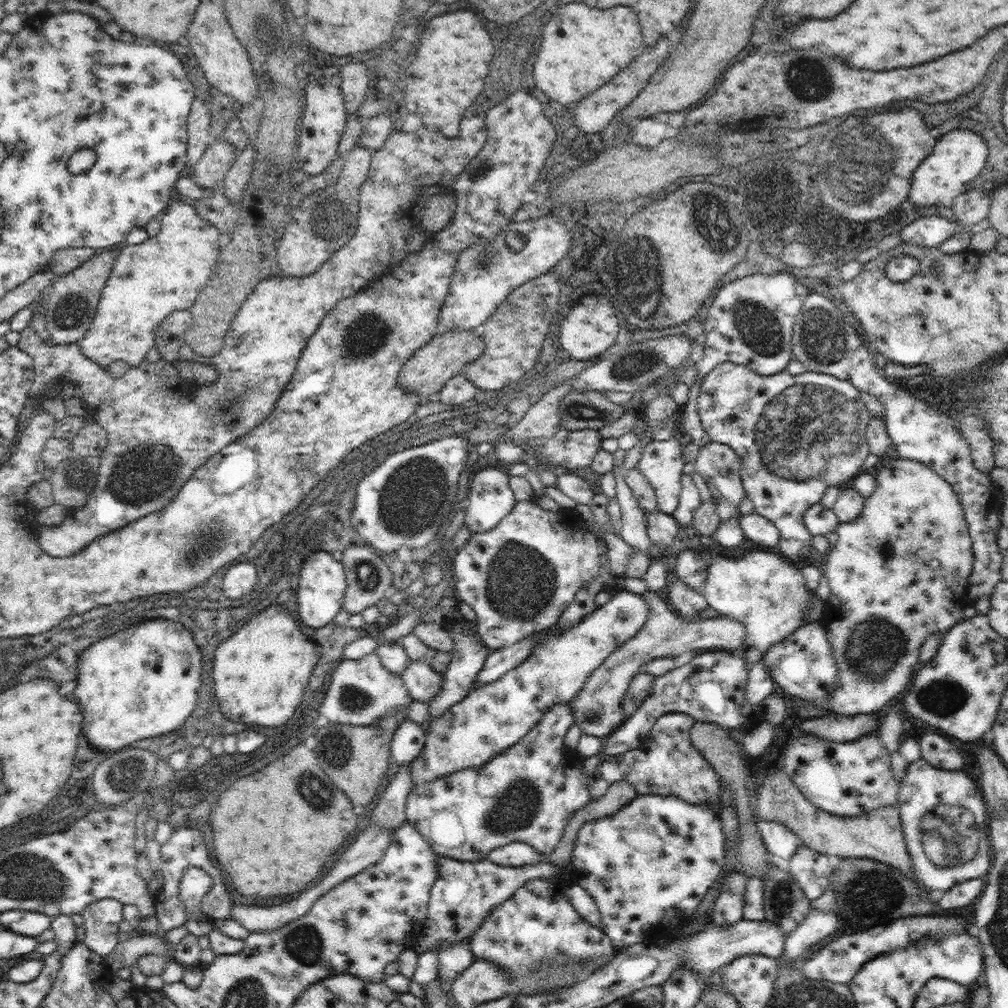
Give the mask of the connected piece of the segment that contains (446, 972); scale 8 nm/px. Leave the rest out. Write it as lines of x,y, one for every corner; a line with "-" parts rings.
471,938
456,941
439,950
438,974
449,985
476,959
472,953
470,942

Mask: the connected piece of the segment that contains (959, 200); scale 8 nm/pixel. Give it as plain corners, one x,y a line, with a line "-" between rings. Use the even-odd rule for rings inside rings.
972,187
954,200
952,210
961,226
971,227
984,219
989,219
990,206
991,198
988,198
982,189

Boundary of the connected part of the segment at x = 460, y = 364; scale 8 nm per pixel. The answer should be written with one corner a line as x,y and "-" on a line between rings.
454,329
452,331
437,333
431,341
416,350
402,366
398,376
398,383
408,389
408,392
416,392
423,400
433,392
439,392
454,375
460,373
470,362
476,360
484,353
485,341
481,338
479,330

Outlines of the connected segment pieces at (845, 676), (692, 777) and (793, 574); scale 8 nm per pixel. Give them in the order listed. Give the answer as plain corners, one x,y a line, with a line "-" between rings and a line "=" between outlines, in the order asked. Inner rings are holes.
889,455
880,463
875,477
876,488
868,498
864,500
864,508
860,516
852,522
839,523
836,526
838,541
826,554
826,571
823,572
829,582
830,597
826,600
826,611
824,629
828,629
828,641
832,643
832,653
836,661
837,682
831,691
831,710
836,714
854,716
856,714
870,714
881,710
896,695
906,691
910,685
910,675
920,662
921,646
927,637
932,634
946,634
948,629
964,620
963,610
971,605
968,596
968,579
972,574
974,553
971,536
965,519
963,506
956,492
950,484
943,480
932,468
917,460
900,458
=
684,712
662,714
650,729
646,739
638,749
630,750
622,755
606,755
601,759
597,776
604,778
609,785
620,780
628,781
636,789
638,795
678,796
690,804
702,805
708,799
720,799
722,782
712,764
692,745
690,731
694,725
692,716
=
765,547
746,553
740,560
720,556
708,564
702,594
720,615
728,615
744,623
741,650
748,666
756,664
768,648
806,623
815,591
807,587
801,568

